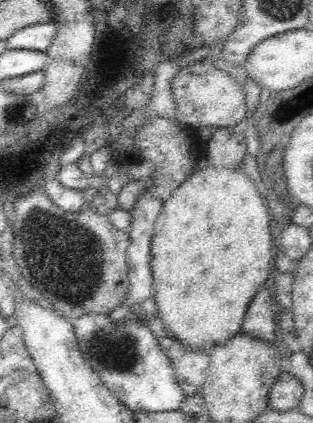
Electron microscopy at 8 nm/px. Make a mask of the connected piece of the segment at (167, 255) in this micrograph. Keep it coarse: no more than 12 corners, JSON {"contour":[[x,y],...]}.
{"contour":[[196,169],[153,227],[157,315],[188,349],[240,332],[274,263],[244,169]]}

